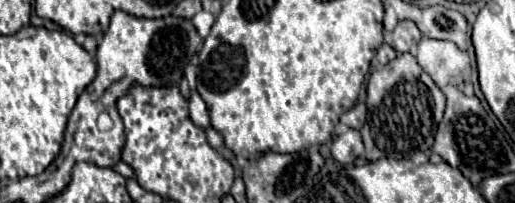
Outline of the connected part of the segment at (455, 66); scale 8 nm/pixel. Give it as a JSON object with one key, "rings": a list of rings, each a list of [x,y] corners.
{"rings":[[[423,37],[415,47],[415,59],[431,75],[437,87],[461,87],[471,75],[469,55],[451,41]]]}

